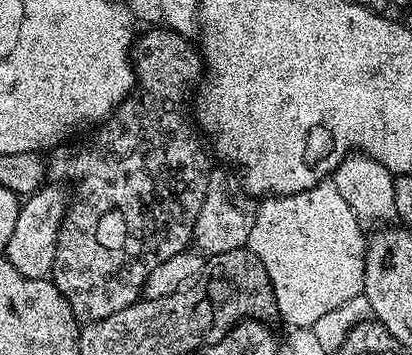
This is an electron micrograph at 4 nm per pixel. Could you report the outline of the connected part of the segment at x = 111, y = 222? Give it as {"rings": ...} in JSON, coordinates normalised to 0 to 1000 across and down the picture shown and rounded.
{"rings":[[[354,79],[347,85],[354,87],[347,96],[342,87],[328,104],[323,130],[316,132],[316,177],[325,183],[330,223],[316,268],[265,327],[235,346],[231,366],[238,369],[211,400],[189,400],[182,411],[170,411],[172,406],[143,408],[119,437],[124,445],[117,445],[119,499],[150,518],[172,513],[180,521],[175,566],[167,572],[160,606],[150,614],[150,639],[141,656],[126,792],[133,811],[155,834],[155,845],[165,845],[180,893],[199,913],[252,901],[252,890],[272,890],[272,879],[291,879],[325,851],[337,848],[345,839],[350,789],[359,789],[359,766],[369,766],[369,755],[379,755],[379,744],[398,744],[398,732],[408,732],[408,721],[427,721],[464,690],[476,608],[485,608],[485,586],[495,575],[505,507],[515,487],[515,470],[510,470],[512,425],[505,420],[502,403],[495,397],[493,380],[485,375],[473,335],[456,307],[456,265],[451,276],[451,251],[459,248],[461,231],[466,242],[495,208],[495,177],[483,132],[464,110],[405,79]]]}

